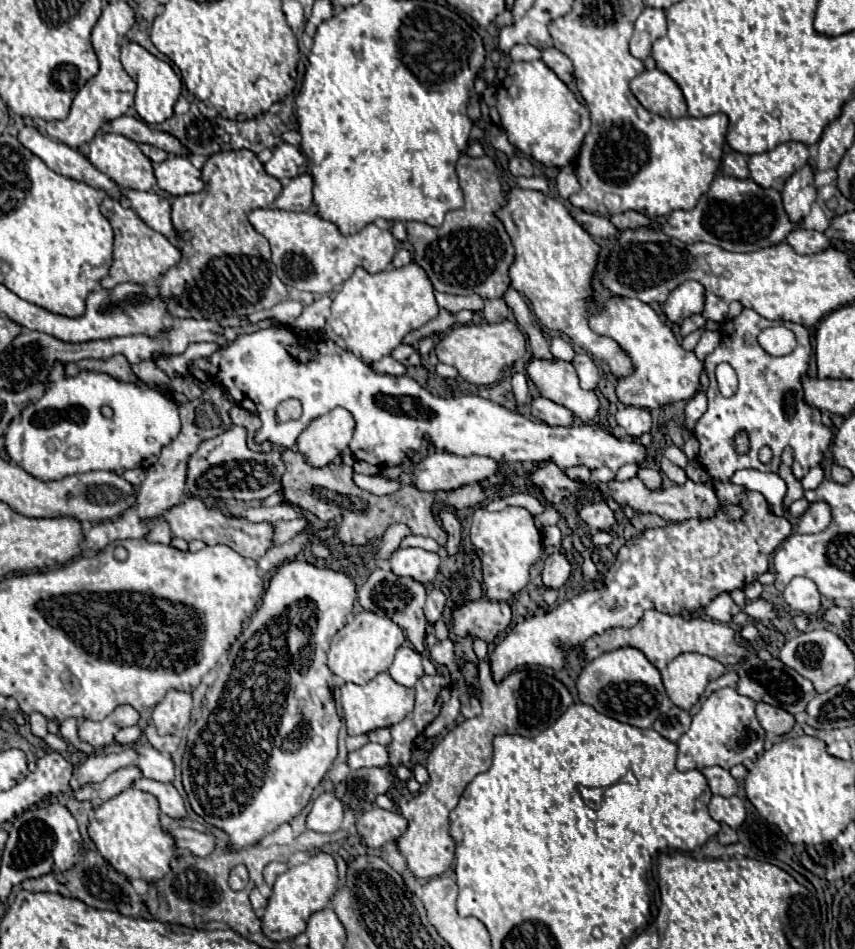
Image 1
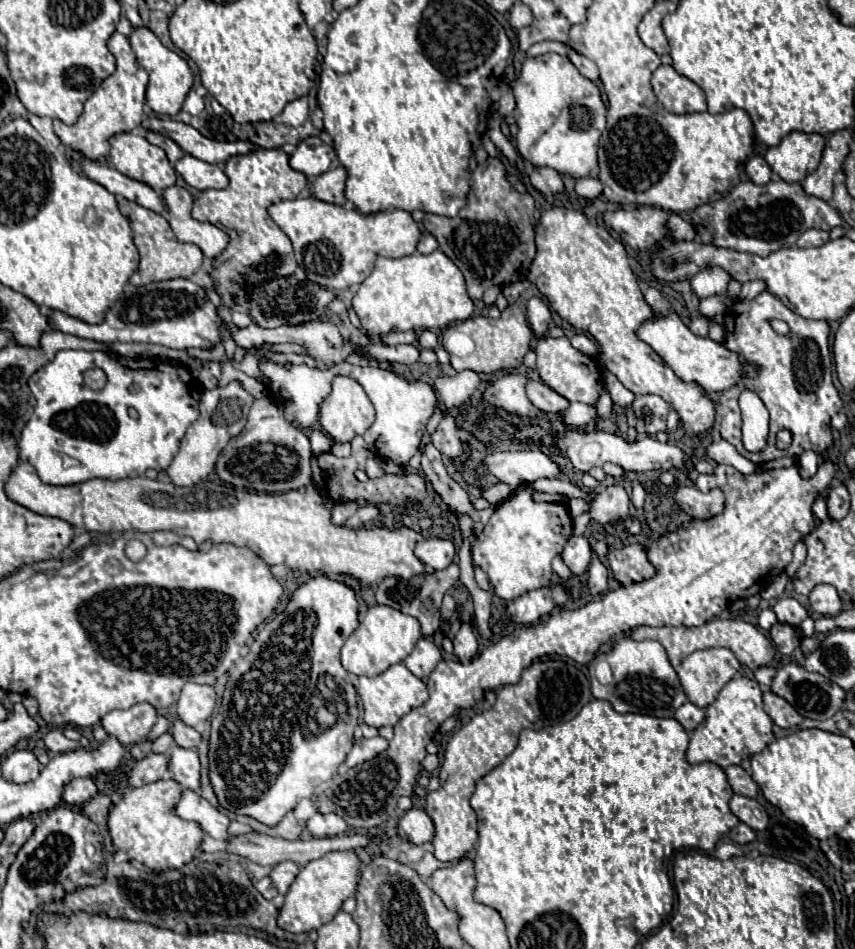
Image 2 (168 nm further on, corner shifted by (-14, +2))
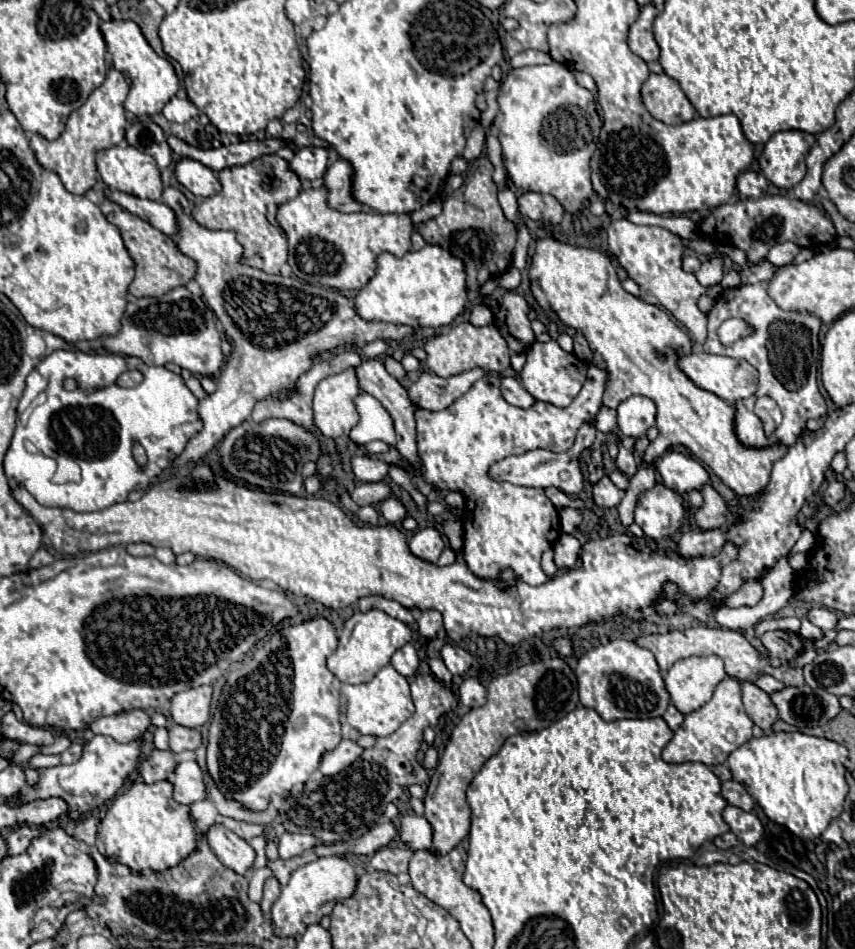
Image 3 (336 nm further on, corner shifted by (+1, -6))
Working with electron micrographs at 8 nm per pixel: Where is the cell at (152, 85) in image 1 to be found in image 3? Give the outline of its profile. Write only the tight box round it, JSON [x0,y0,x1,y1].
[99,20,179,116]

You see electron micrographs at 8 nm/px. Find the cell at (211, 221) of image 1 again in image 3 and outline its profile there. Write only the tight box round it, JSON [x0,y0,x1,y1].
[193,154,301,274]

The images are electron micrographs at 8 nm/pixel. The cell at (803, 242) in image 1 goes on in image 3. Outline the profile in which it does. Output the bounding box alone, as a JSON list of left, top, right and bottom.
[767,242,801,266]

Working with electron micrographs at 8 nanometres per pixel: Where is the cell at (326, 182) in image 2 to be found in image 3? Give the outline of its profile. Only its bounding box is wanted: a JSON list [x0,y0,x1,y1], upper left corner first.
[325,158,365,212]

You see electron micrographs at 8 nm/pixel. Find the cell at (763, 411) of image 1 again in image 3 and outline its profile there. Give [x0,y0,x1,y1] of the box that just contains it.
[703,282,827,448]

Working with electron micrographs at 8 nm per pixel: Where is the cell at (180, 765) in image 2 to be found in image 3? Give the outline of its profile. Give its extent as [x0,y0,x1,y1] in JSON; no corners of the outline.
[173,760,207,804]

